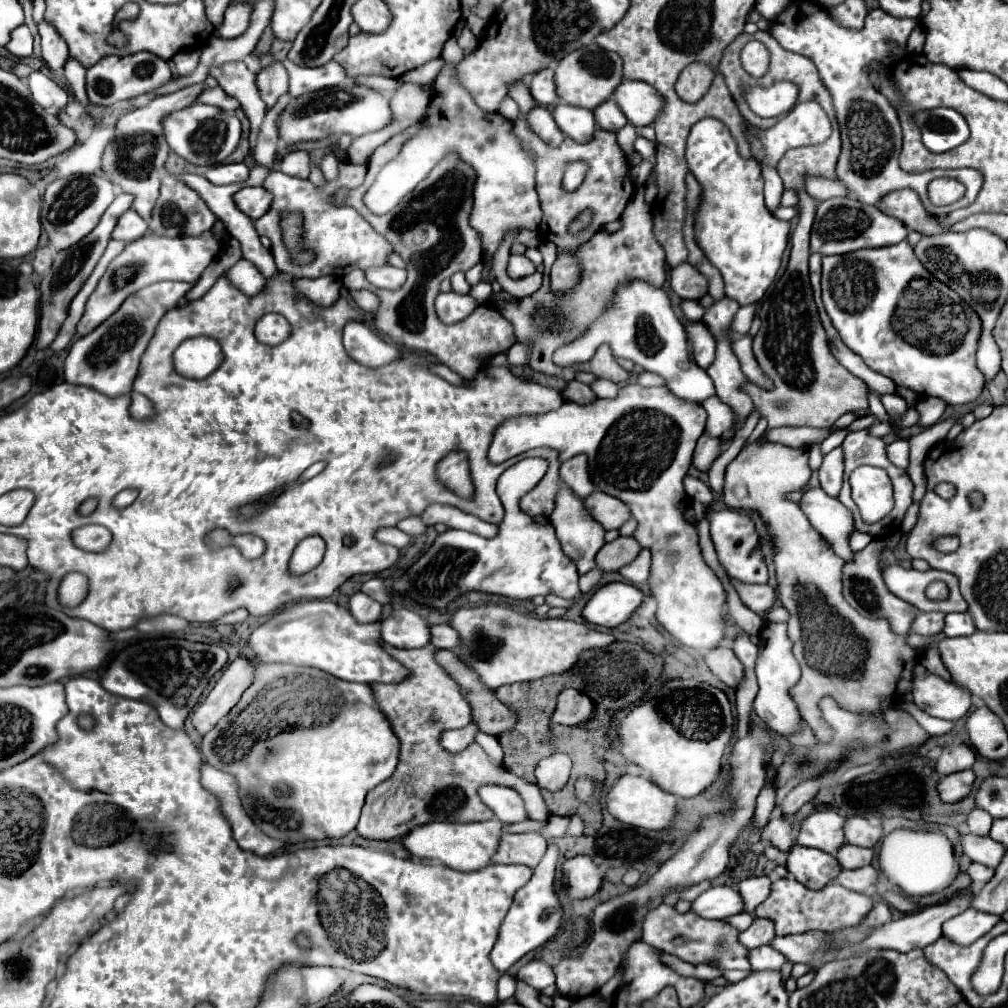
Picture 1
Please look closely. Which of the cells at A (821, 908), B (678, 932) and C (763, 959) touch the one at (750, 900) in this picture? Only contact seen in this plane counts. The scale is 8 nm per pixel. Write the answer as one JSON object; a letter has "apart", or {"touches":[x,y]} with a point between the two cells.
{"A":{"touches":[766,897]},"B":"apart","C":"apart"}

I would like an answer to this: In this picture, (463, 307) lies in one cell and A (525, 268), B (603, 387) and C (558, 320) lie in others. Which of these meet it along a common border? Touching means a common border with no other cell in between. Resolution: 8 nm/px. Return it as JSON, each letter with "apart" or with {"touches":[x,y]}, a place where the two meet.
{"A":"apart","B":"apart","C":"apart"}

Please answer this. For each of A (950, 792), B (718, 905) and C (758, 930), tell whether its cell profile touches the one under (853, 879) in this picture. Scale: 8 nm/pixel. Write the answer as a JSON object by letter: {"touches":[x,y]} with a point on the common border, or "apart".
{"A":"apart","B":"apart","C":"apart"}

